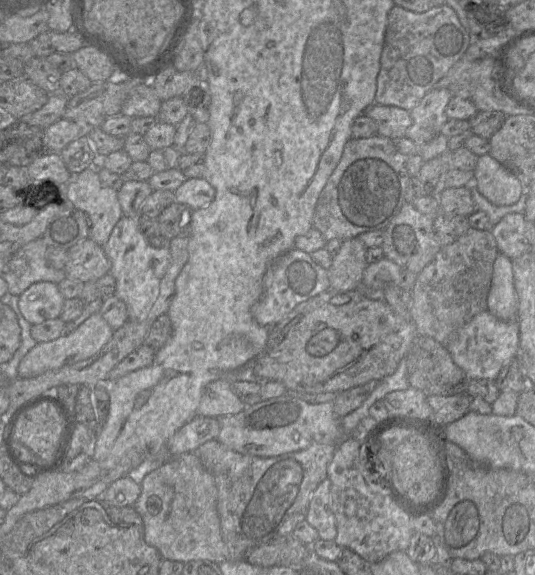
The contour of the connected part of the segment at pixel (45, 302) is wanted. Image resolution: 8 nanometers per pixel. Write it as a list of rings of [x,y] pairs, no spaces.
[[[40,281],[19,295],[18,306],[30,324],[40,324],[60,316],[65,298],[53,282]]]

